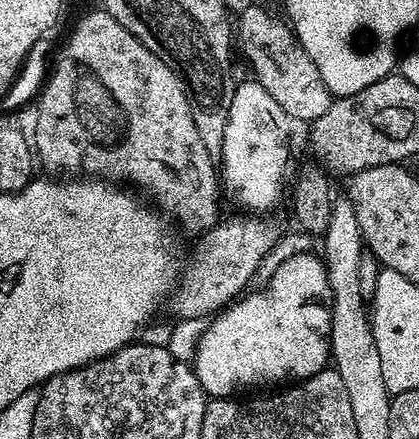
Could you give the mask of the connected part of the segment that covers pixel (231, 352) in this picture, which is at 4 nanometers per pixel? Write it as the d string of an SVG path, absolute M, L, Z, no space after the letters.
M293 254L273 270L269 283L254 294L246 293L227 309L218 313L213 322L201 331L197 352L191 359L194 374L210 399L236 395L236 390L261 386L264 382L285 382L313 378L331 362L329 329L333 324L330 310L329 277L324 261L313 254Z

